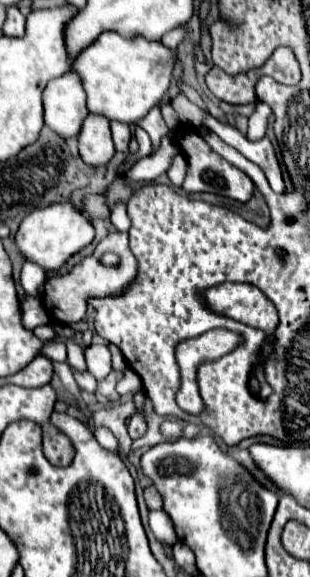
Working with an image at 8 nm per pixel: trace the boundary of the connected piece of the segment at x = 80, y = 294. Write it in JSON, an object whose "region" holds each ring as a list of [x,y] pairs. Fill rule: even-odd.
{"region":[[[113,232],[106,237],[106,250],[114,252],[119,256],[120,263],[114,265],[114,267],[102,267],[100,263],[100,257],[104,255],[105,245],[97,245],[93,254],[84,259],[82,263],[78,263],[68,275],[64,277],[50,277],[46,281],[46,289],[44,289],[44,305],[48,303],[48,313],[50,317],[56,321],[56,323],[76,323],[84,317],[86,313],[86,305],[88,305],[88,299],[92,297],[108,297],[108,295],[114,295],[114,293],[120,293],[128,283],[130,279],[136,275],[136,259],[129,247],[129,237],[126,232]],[[98,252],[103,252],[102,255]]]}

